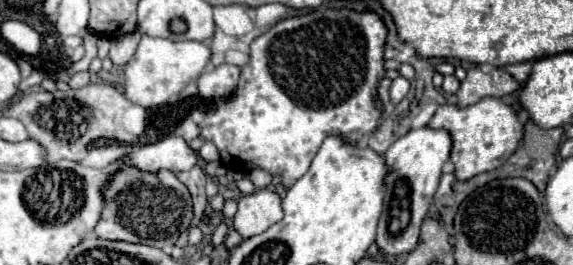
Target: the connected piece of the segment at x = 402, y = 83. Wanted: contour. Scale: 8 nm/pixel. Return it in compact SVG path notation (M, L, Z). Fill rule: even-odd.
M404 76L394 78L392 80L392 86L390 86L390 102L392 104L398 104L408 94L408 88L410 88L410 82Z

